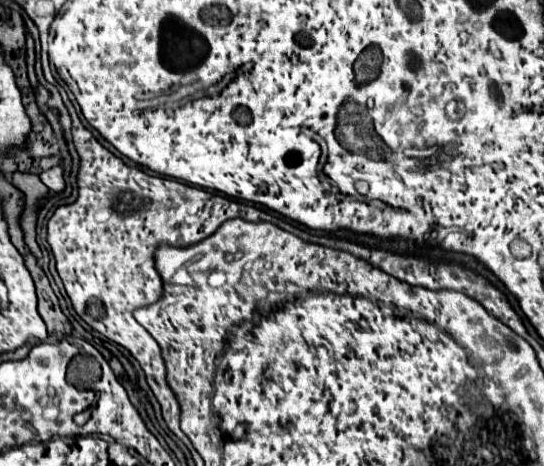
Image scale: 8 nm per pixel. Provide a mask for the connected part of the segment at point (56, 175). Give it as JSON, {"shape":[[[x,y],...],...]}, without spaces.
{"shape":[[[60,165],[42,173],[40,179],[54,193],[65,189],[64,170]]]}

